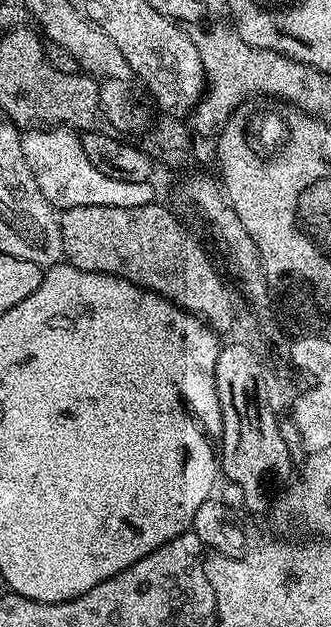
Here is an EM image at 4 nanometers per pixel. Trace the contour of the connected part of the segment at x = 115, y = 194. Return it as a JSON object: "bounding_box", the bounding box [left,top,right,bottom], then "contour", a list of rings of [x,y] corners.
{"bounding_box":[22,127,155,211],"contour":[[[34,127],[22,133],[22,150],[24,159],[28,159],[28,167],[40,187],[44,191],[44,199],[54,206],[55,210],[61,211],[72,207],[92,207],[93,205],[103,205],[104,207],[144,207],[155,200],[153,184],[150,181],[121,181],[112,179],[104,175],[88,159],[88,154],[84,152],[82,138],[75,130],[69,127]]]}

